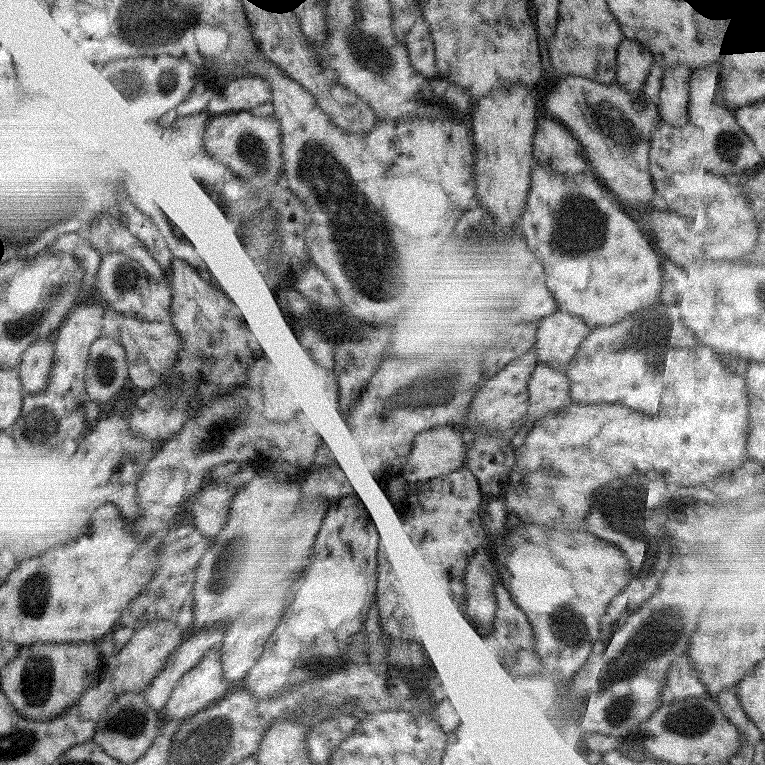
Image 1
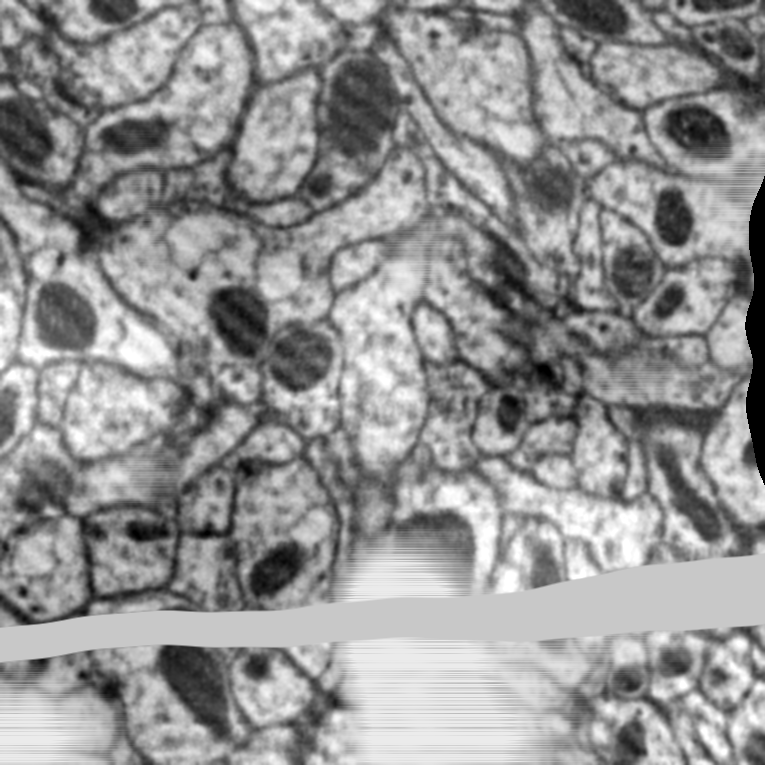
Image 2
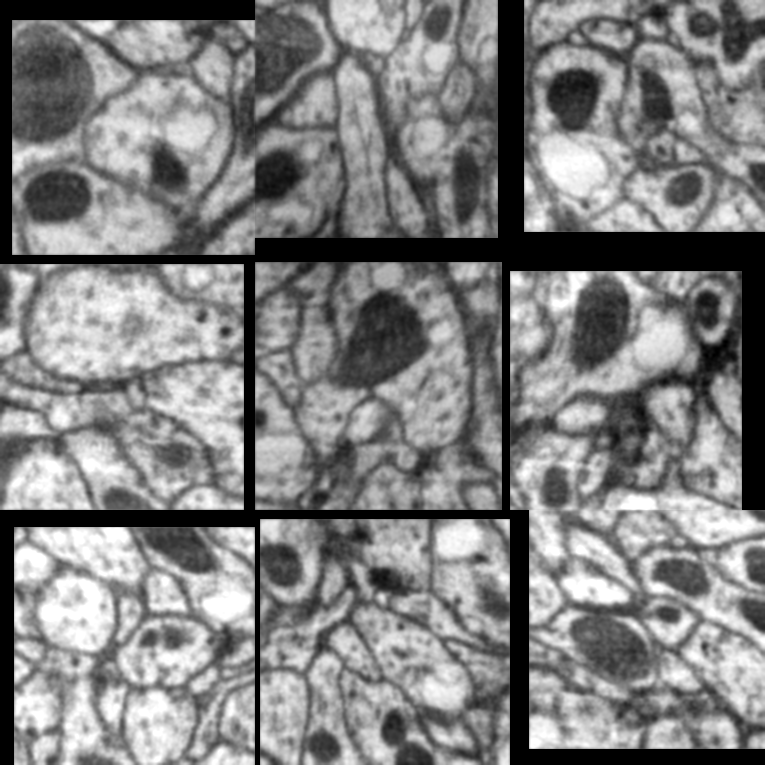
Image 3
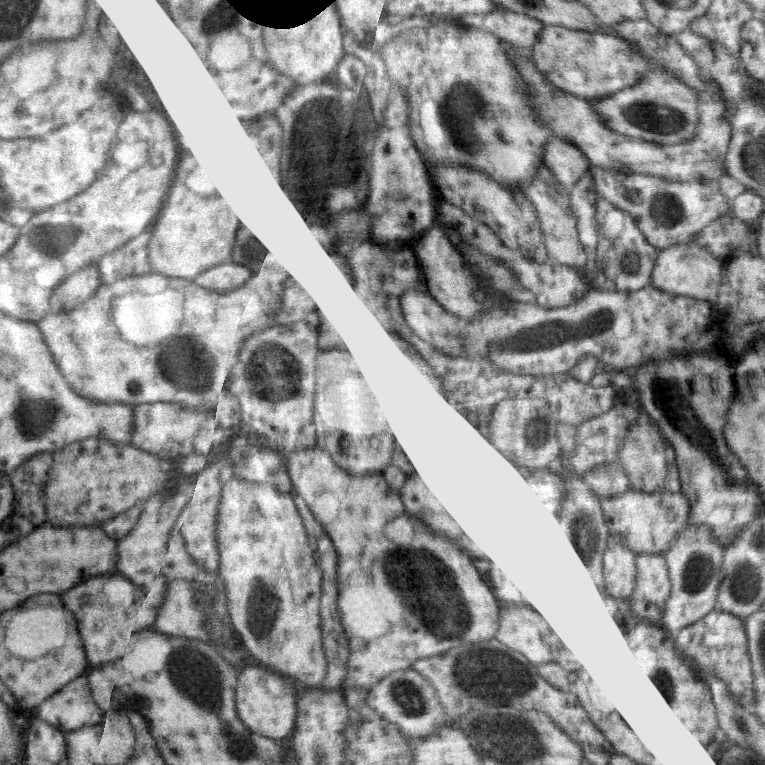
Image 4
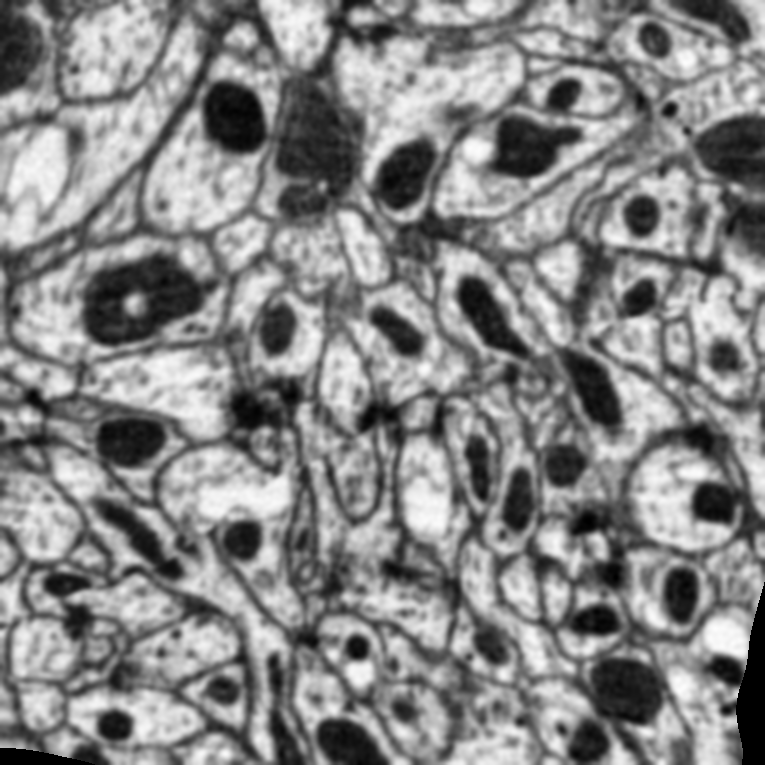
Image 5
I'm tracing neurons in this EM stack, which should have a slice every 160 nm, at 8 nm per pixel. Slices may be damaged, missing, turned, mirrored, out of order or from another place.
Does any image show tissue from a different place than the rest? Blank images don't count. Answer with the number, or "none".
none

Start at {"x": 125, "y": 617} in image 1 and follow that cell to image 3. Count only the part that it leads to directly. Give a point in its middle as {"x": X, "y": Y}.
{"x": 643, "y": 529}

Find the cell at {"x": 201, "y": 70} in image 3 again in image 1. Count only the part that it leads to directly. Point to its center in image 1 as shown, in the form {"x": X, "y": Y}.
{"x": 673, "y": 95}

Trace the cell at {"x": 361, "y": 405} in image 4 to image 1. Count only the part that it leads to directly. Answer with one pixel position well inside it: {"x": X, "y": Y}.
{"x": 435, "y": 452}

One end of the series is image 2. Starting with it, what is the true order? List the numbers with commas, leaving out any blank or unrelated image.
2, 4, 5, 1, 3

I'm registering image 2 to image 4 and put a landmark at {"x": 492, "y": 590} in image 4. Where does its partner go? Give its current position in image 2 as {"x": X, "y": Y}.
{"x": 498, "y": 571}

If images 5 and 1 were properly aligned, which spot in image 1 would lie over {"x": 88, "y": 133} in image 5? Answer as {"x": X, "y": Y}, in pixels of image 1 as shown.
{"x": 703, "y": 268}

